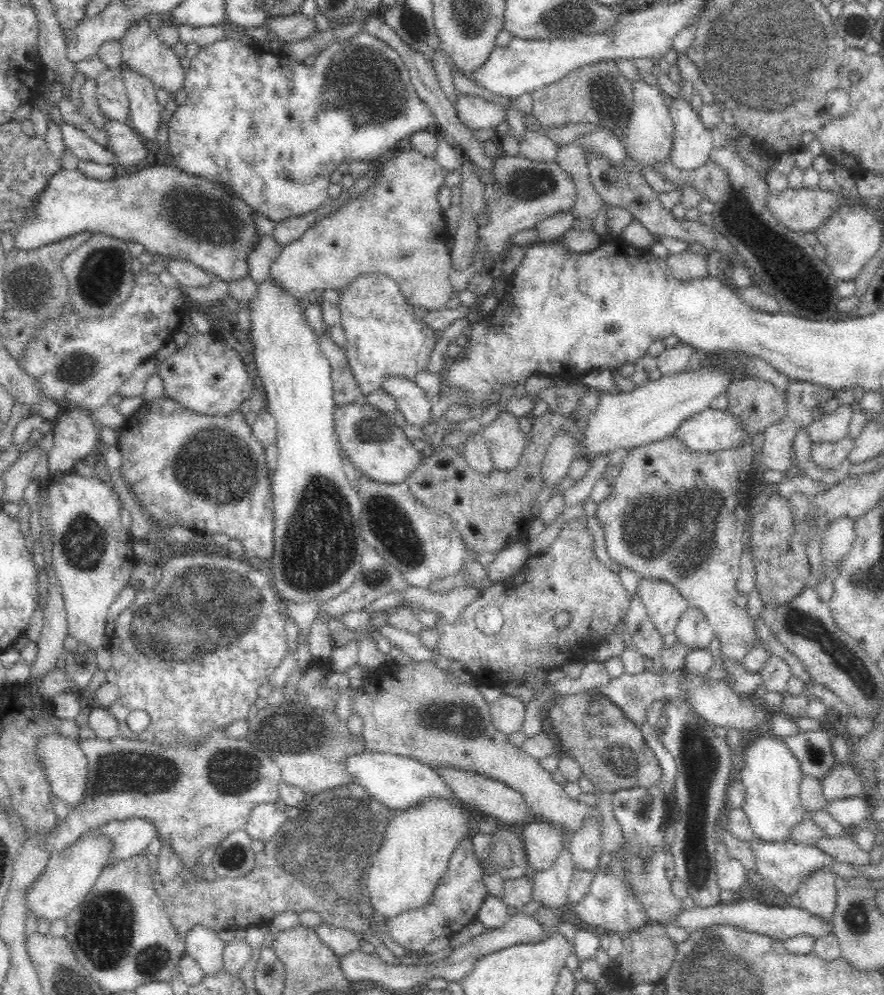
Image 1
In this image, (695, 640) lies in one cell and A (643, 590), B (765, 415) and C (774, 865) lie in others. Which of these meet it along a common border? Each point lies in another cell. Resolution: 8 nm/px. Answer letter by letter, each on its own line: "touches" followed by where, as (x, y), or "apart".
A: touches (680, 617)
B: touches (705, 617)
C: apart

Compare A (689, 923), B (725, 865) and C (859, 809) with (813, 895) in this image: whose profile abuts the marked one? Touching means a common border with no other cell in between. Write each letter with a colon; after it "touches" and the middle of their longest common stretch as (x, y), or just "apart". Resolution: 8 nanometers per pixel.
A: touches (815, 915)
B: apart
C: apart

